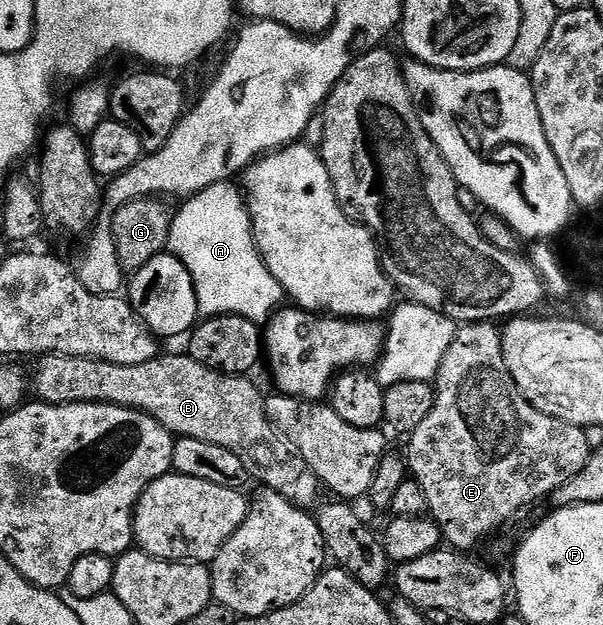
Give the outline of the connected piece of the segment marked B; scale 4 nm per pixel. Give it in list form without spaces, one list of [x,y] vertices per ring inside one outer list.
[[[186,353],[167,354],[154,358],[149,364],[122,366],[112,362],[102,362],[96,358],[74,358],[49,354],[38,359],[39,367],[33,374],[33,390],[38,401],[48,402],[51,406],[72,406],[78,402],[93,402],[100,406],[124,406],[126,410],[141,410],[153,420],[157,420],[173,436],[205,440],[209,444],[217,444],[221,448],[229,448],[237,456],[241,456],[241,464],[251,474],[252,479],[260,487],[285,496],[295,506],[310,507],[310,502],[321,491],[319,477],[305,464],[305,456],[293,448],[290,440],[283,435],[269,420],[265,394],[262,394],[247,376],[222,374],[219,370],[205,368],[197,360]]]

